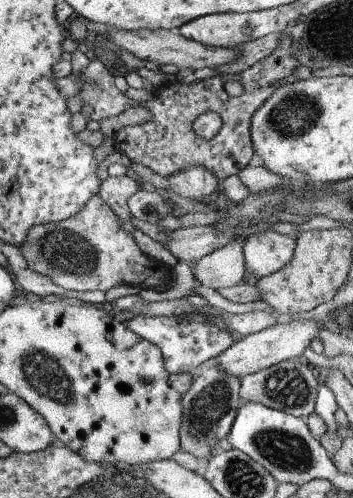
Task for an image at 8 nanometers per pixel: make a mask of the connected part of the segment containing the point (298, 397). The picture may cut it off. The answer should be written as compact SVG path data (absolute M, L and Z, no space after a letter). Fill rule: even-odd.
M288 359L241 377L238 398L240 404L258 403L266 408L301 418L313 414L318 385L315 377L315 371L303 359Z

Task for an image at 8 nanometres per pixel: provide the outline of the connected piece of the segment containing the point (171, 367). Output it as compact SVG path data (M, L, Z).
M162 315L157 317L134 316L123 324L128 330L147 340L147 343L159 348L163 358L164 371L169 375L189 373L190 370L207 359L217 357L220 353L223 353L239 337L227 328L219 329L207 325L203 321L193 320L188 322L183 318L175 318L174 316L169 316L169 318Z

